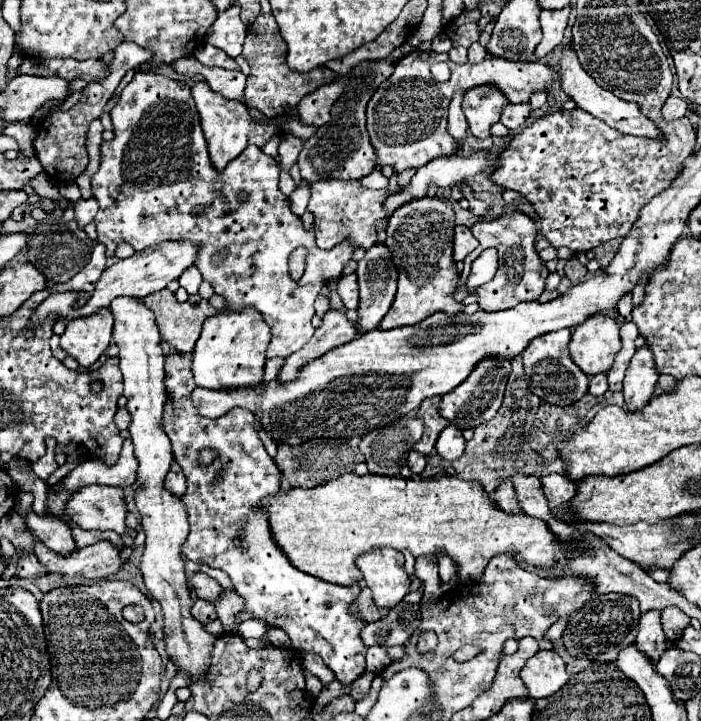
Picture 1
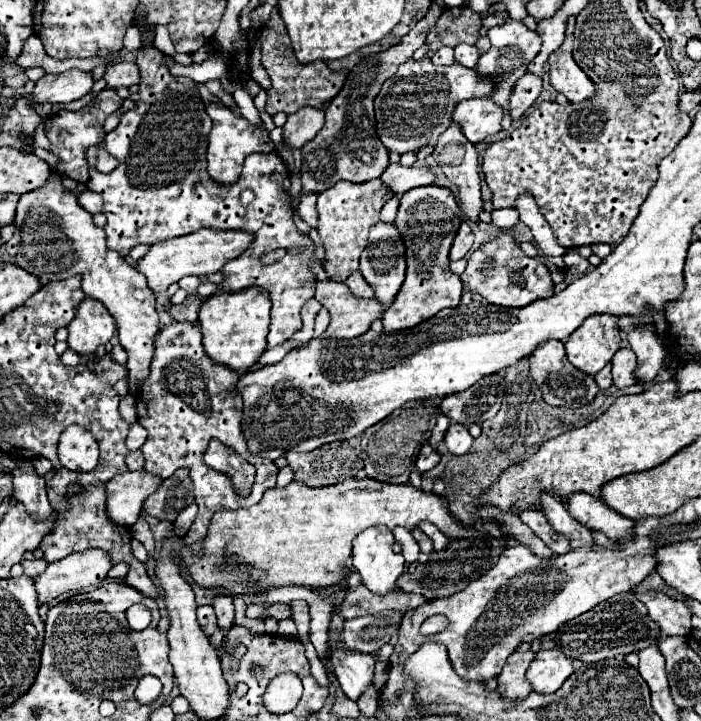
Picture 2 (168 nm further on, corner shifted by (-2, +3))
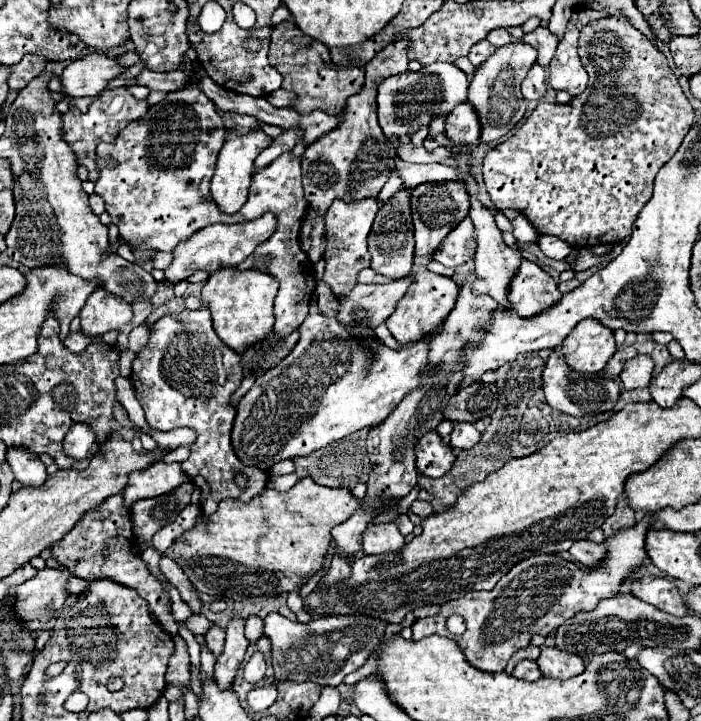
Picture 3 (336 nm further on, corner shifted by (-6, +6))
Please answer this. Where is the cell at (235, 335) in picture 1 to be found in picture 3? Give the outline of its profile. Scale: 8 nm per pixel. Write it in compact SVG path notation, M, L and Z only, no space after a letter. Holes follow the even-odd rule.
M219 268L209 274L209 280L203 286L203 300L207 302L213 314L213 328L221 336L221 340L233 348L235 352L243 350L243 344L251 344L251 340L259 340L259 336L267 336L273 328L273 300L277 294L279 282L263 270L237 270Z

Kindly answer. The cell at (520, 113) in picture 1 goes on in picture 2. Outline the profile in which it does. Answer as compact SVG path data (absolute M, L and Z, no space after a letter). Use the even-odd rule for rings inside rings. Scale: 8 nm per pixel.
M525 73L515 83L511 99L509 99L509 117L511 117L511 121L521 119L523 113L535 103L539 93L541 93L541 77Z

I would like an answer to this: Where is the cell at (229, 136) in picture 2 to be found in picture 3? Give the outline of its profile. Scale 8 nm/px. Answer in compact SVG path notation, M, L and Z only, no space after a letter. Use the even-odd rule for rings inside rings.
M235 130L227 132L227 140L219 152L217 158L217 168L211 180L211 198L215 204L225 212L225 214L235 214L241 210L241 206L247 202L247 190L251 184L253 176L253 162L259 156L261 150L265 150L271 144L271 138L259 130L259 132L249 132L249 134L237 134Z

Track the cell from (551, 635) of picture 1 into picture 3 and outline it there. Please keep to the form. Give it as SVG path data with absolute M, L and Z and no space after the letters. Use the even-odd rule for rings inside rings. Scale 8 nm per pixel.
M529 645L526 648L522 648L521 650L517 651L509 660L507 667L505 668L505 672L509 675L512 674L512 671L516 664L523 660L528 659L531 661L536 661L540 654L540 648L534 645Z

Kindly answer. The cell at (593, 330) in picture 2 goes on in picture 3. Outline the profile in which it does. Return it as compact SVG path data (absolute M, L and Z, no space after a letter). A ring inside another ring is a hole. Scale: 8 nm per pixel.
M593 318L579 322L563 340L561 352L575 372L599 372L615 354L613 332Z

